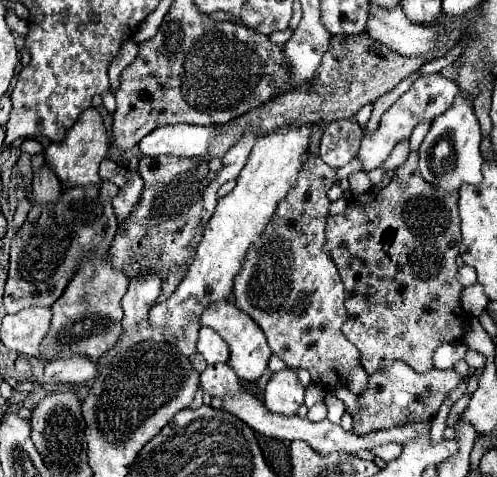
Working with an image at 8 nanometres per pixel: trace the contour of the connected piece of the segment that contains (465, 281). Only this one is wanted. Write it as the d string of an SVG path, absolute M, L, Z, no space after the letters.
M464 264L460 270L458 270L458 280L462 286L472 286L476 284L476 270L468 264Z

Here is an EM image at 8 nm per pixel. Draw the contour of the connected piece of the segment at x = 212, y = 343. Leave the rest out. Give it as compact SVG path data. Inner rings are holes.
M202 326L200 328L200 336L198 336L198 352L204 356L204 360L208 364L218 364L218 362L228 362L230 358L230 348L228 344L222 340L222 336L208 328Z

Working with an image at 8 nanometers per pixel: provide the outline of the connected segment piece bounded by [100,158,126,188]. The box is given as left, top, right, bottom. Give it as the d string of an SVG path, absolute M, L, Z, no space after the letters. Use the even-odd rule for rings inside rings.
M104 158L104 164L100 164L100 178L116 182L120 188L126 182L126 176L118 170L118 164L114 160L110 160L110 158Z

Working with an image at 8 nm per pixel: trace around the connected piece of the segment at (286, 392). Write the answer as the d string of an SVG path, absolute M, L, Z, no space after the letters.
M284 368L268 380L264 390L264 406L272 414L292 416L304 402L304 386L290 368Z

